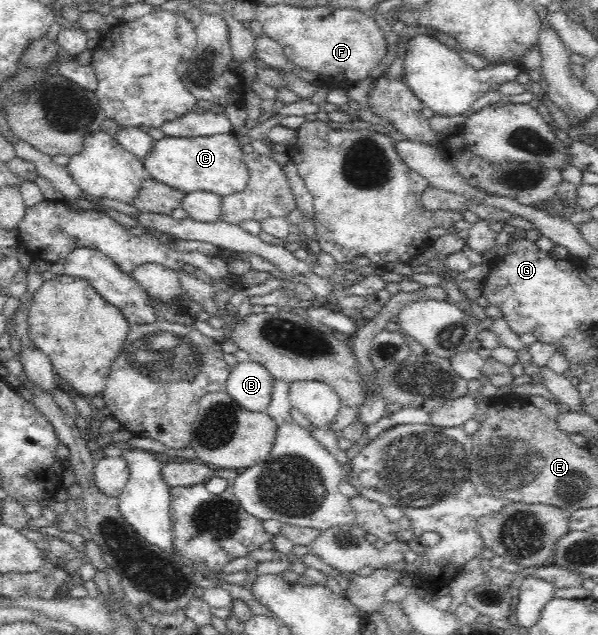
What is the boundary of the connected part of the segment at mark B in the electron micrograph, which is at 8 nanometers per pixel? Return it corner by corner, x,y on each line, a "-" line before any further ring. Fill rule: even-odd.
238,363
229,374
226,391
247,411
265,413
272,400
274,381
263,365

